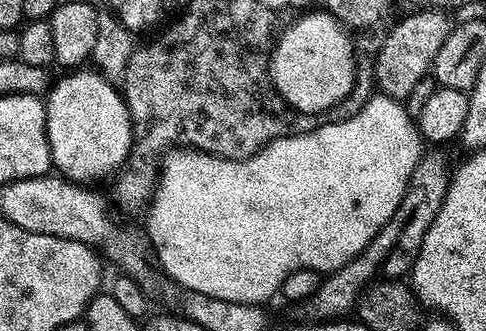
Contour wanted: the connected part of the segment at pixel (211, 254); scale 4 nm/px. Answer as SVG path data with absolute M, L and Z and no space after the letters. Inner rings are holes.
M374 95L374 98L371 101L369 98L363 104L360 113L352 119L318 125L311 133L302 133L299 137L281 137L279 141L266 145L247 161L228 161L225 157L213 157L210 153L203 153L200 149L189 147L171 148L161 158L154 196L150 199L148 212L145 214L146 225L144 224L144 232L152 246L153 256L161 272L184 289L200 291L203 295L212 295L212 299L224 299L245 305L262 305L269 297L277 298L284 279L288 279L288 275L292 275L292 271L297 269L315 269L320 275L336 273L353 257L358 257L360 251L364 251L364 247L368 247L368 243L372 243L375 235L392 219L406 186L410 183L410 170L424 152L422 135L418 131L417 124L412 120L411 114L410 117L406 114L404 106L406 105L401 100Z

